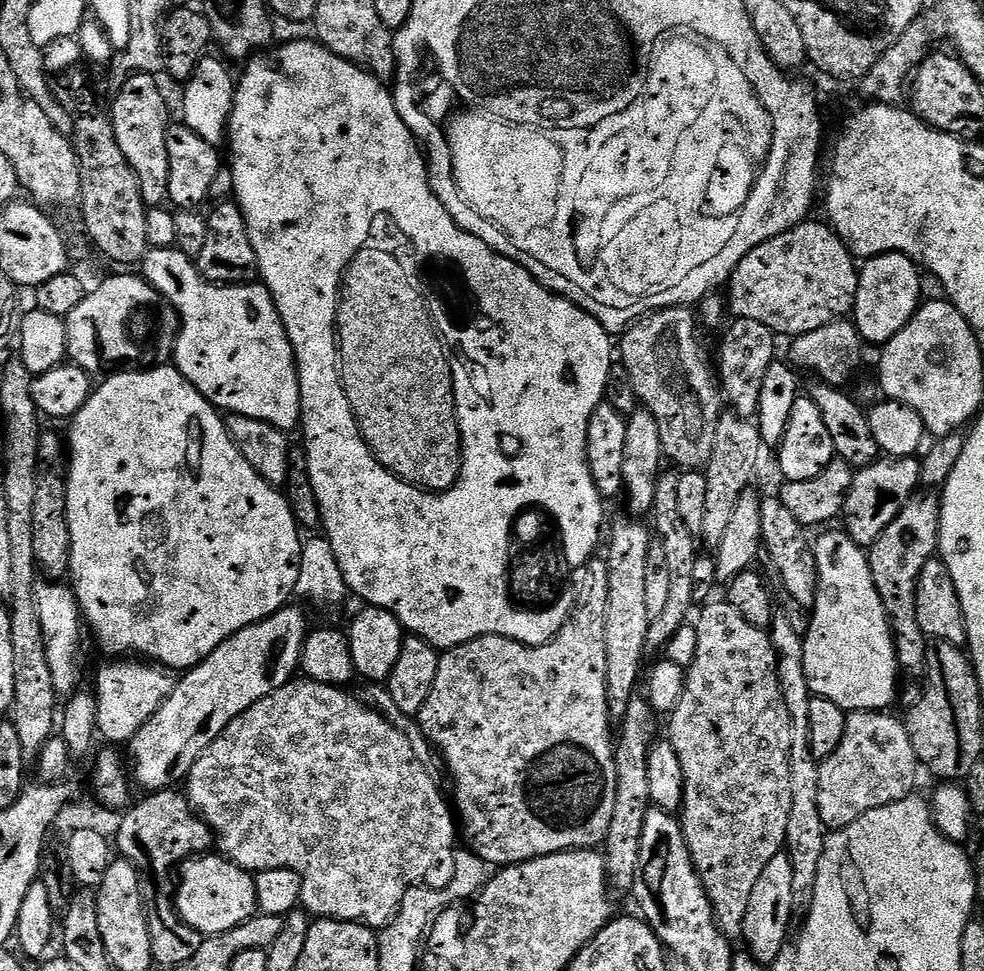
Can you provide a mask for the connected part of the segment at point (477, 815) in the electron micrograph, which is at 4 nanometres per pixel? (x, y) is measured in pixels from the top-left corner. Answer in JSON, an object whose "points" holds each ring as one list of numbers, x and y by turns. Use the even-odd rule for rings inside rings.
{"points":[[589,558,588,561,577,567,575,574,571,578,571,583,576,584,576,605,565,615,560,628,556,631,556,635,544,644,523,644,517,640,511,640,505,636,479,636,465,644,459,644,453,648,447,649,441,655,438,662,438,674,434,674,434,686,430,690,430,698,426,698,426,706,422,706,418,723,424,732,424,737,432,743,433,749,442,757,443,763,446,765,446,772,452,775,452,780,456,783,456,804,454,800,454,812,458,817,459,827,462,829,462,836,468,839,467,847,476,856,480,856,486,865,507,866,509,864,521,864,527,860,536,860,539,856,549,856,555,852,570,852,573,850,596,850,603,845,605,838,608,837,610,830,610,818,614,818,614,798,618,794,618,774,616,773,616,750,614,747,614,728,610,723,608,714,608,695,606,694,606,598,610,594,610,574,608,573,607,559]]}

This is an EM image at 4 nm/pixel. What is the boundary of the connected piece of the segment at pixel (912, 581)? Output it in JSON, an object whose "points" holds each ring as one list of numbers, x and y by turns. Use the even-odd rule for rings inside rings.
{"points":[[923,494,913,496,907,506,894,519,894,522,891,522,878,540,867,549,870,574,874,574,874,586,878,586,878,594,886,606,888,621,892,623,892,635,896,641,896,655,899,657,898,672,901,677,916,676,919,672,921,675,928,666,930,640,918,626,916,583,922,574,922,566,926,566,928,562,934,559,940,547,940,496,936,494,926,495,930,496,923,496],[896,608,904,608,901,610,900,616,896,613]]}

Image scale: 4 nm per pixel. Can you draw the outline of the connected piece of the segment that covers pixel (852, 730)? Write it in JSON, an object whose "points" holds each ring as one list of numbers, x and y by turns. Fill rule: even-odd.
{"points":[[887,711,882,712,849,712,847,713,848,721,846,722,846,734,842,734,842,742,838,742,838,750,834,750,834,754,830,754,826,759,819,761,820,773,818,774,818,814,822,814,822,822,825,829,835,830,837,828,845,828,850,826,850,822,858,822,858,818,862,818,862,814,866,814,866,810,878,810,878,806,890,806,890,802,898,802,902,798,913,795,916,784,916,768,918,769,918,761,912,755,912,747,910,746,910,734,906,730,904,720,888,716]]}

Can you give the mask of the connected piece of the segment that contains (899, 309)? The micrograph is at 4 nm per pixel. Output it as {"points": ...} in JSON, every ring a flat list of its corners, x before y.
{"points":[[900,252,869,257,861,267,858,294,852,311,852,320,865,343,883,346,907,326,919,308,921,271,916,262]]}

